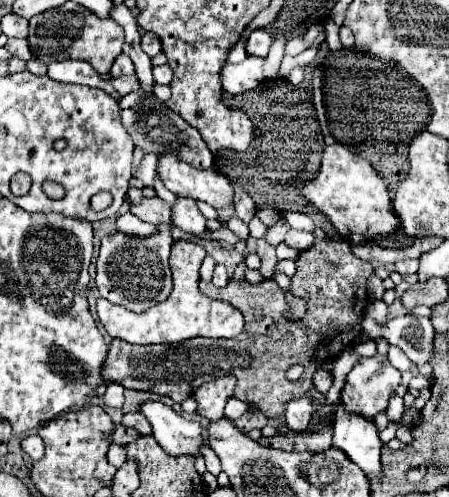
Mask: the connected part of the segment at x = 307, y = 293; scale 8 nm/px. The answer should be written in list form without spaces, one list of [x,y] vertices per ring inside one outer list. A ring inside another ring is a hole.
[[[315,238],[315,244],[303,250],[297,258],[297,272],[291,278],[295,296],[305,300],[307,312],[301,320],[289,320],[285,314],[289,304],[283,304],[283,292],[275,280],[249,284],[247,280],[229,282],[225,288],[215,288],[211,282],[199,282],[199,290],[215,300],[225,300],[241,310],[245,318],[243,332],[233,340],[187,340],[181,344],[147,344],[135,346],[125,340],[113,340],[105,358],[101,376],[115,380],[125,388],[147,390],[171,396],[175,402],[187,400],[197,386],[233,374],[237,378],[235,396],[243,402],[253,402],[267,418],[279,418],[289,400],[303,392],[313,398],[313,418],[305,432],[279,430],[277,436],[259,438],[261,446],[279,450],[311,450],[321,452],[333,444],[333,422],[319,418],[317,412],[325,406],[325,396],[317,392],[313,374],[317,362],[329,362],[341,354],[363,334],[363,314],[367,306],[369,262],[353,256],[351,246],[335,238]],[[319,348],[319,358],[317,358]],[[291,364],[305,366],[305,382],[291,384],[285,380],[285,370]]]

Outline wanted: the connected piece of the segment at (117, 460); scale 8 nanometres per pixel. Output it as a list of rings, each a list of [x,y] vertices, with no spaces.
[[[111,444],[109,446],[109,452],[107,452],[107,460],[115,466],[115,468],[121,468],[125,464],[125,450],[119,446],[119,444]]]

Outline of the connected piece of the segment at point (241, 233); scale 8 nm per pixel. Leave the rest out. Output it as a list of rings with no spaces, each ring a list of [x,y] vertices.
[[[233,216],[229,222],[227,222],[227,228],[231,230],[231,232],[235,232],[239,238],[241,238],[241,242],[243,244],[247,244],[247,238],[249,238],[249,230],[247,230],[247,226],[237,218],[237,216]]]

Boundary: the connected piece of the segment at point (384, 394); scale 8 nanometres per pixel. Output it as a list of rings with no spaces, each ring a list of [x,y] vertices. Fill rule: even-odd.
[[[375,354],[361,358],[347,374],[341,398],[351,412],[373,418],[377,412],[387,408],[389,396],[401,384],[401,372],[391,366],[387,356]]]

